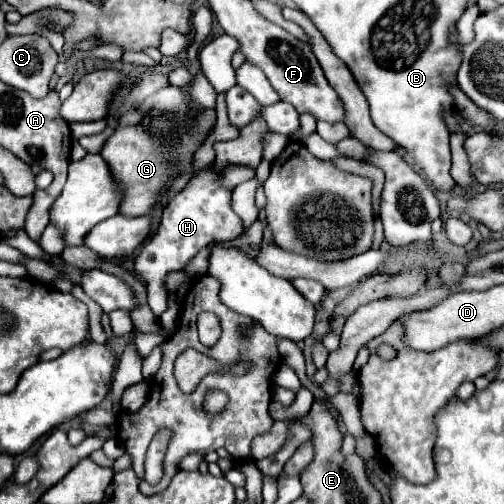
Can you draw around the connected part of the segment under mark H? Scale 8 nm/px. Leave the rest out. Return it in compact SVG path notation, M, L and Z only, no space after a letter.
M204 170L196 174L186 184L186 188L180 194L176 194L164 208L158 230L152 234L152 238L148 238L140 254L134 258L134 272L148 288L148 306L152 308L156 318L166 310L168 290L164 286L164 280L170 272L182 270L186 262L194 254L198 254L204 246L216 240L222 240L222 242L234 240L244 232L242 220L238 220L238 214L232 212L230 208L230 196L232 196L232 190L222 188L218 174L212 170Z

